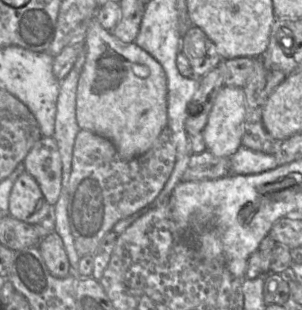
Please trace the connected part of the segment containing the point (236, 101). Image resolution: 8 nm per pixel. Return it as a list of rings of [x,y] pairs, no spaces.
[[[223,86],[203,130],[206,149],[216,157],[229,158],[241,147],[245,119],[242,88]]]

